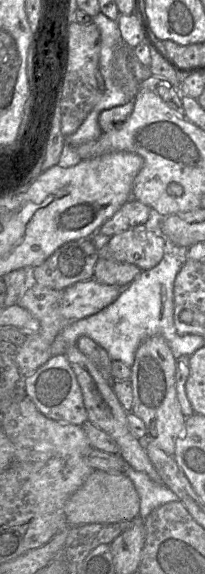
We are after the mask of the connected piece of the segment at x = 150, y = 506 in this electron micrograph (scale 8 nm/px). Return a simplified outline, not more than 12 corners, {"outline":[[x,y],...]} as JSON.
{"outline":[[124,463],[140,498],[139,517],[180,501],[163,483]]}

